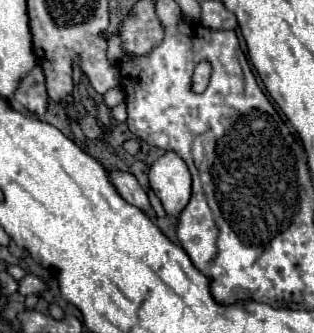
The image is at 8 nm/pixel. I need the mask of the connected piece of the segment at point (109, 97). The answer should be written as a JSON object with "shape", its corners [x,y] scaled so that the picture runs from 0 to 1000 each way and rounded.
{"shape":[[[363,261],[363,267],[350,267],[350,273],[331,279],[331,309],[338,309],[344,321],[369,321],[369,315],[382,315],[389,303],[395,303],[395,285],[389,285],[389,267],[382,267],[382,261]]]}

